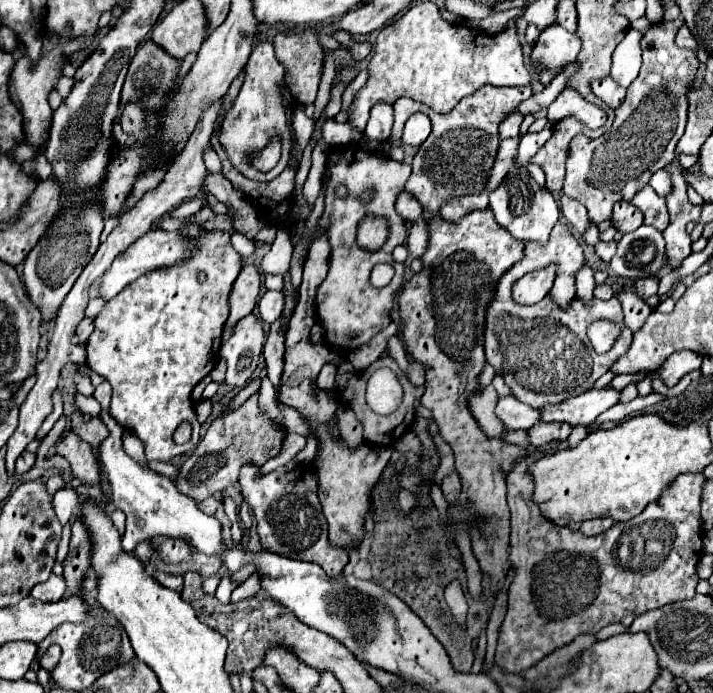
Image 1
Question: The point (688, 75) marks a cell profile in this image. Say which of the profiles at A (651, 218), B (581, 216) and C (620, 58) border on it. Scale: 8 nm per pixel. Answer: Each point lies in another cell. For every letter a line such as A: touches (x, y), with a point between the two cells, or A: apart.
A: touches (639, 191)
B: touches (579, 202)
C: touches (641, 61)

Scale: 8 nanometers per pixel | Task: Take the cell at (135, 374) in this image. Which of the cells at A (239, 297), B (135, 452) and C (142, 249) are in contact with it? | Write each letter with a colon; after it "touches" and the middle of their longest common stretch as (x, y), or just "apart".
A: touches (229, 299)
B: touches (139, 438)
C: touches (149, 271)

